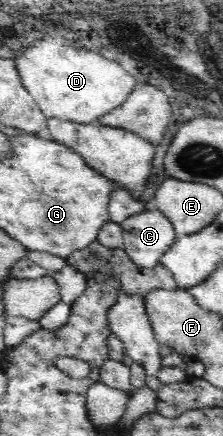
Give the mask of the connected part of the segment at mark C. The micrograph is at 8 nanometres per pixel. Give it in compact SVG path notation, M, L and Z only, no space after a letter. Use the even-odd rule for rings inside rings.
M151 206L120 224L124 233L122 247L137 265L145 268L159 265L161 256L177 237L171 220Z

